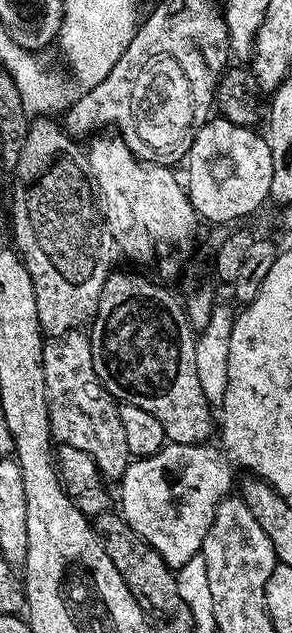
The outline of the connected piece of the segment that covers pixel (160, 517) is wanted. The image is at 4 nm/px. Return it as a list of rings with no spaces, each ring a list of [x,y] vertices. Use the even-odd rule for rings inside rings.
[[[166,453],[152,454],[151,457],[140,457],[131,460],[126,473],[123,475],[120,488],[122,488],[122,504],[120,512],[124,517],[130,513],[126,521],[170,564],[177,567],[188,563],[192,555],[200,552],[202,544],[198,542],[198,533],[202,529],[186,529],[186,525],[178,525],[178,517],[170,517],[170,489],[166,489],[169,473],[166,472]]]

